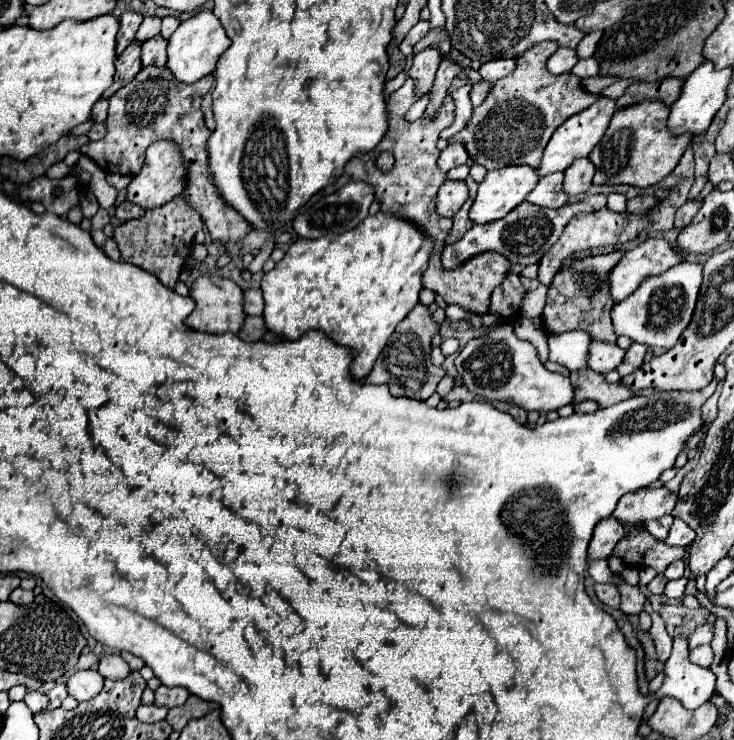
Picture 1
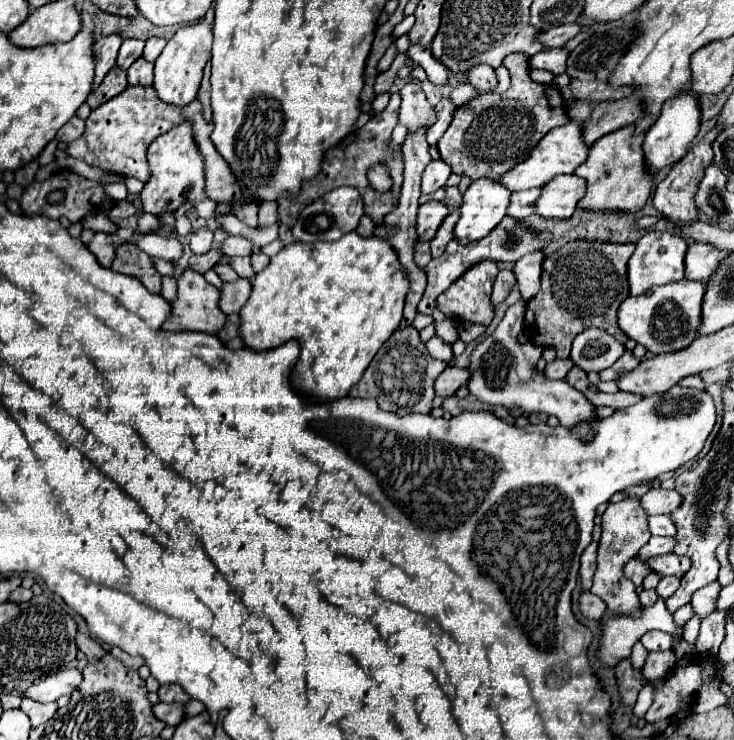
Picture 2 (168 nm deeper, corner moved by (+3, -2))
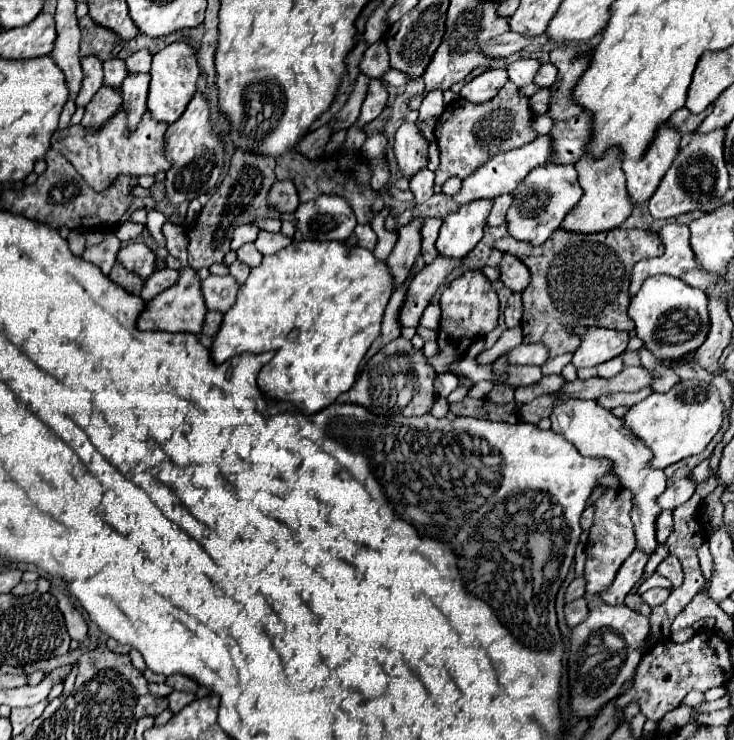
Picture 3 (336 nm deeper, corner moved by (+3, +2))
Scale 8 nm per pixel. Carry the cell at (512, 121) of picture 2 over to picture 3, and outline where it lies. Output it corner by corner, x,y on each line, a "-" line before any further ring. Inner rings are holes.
507,80
501,92
487,102
475,104
463,98
453,100
435,126
435,140
441,150
441,164
435,170
435,182
443,184
451,176
467,178
495,154
533,142
537,138
537,132
533,130
533,118
535,114
529,106
529,96
521,96
519,86
511,80

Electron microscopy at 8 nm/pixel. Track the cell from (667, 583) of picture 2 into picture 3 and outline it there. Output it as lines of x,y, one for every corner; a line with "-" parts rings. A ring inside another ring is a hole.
651,588
651,590
647,590
647,592
643,594
643,600
645,600
651,608
655,608
655,606
663,604
669,594
671,594
671,590
667,590
667,588

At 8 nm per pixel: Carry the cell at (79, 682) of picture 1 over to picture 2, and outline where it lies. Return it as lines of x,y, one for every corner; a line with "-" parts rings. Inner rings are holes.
67,668
57,674
49,674
41,682
35,682
31,688
27,688
21,696
35,700
35,702
55,702
63,694
71,694
75,686
83,680
81,672
77,668

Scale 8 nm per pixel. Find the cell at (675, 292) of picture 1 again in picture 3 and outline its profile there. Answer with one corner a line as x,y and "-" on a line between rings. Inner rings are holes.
651,276
631,298
629,318
635,322
637,336
659,360
679,360
697,350
709,332
707,296
703,290
683,284
673,276

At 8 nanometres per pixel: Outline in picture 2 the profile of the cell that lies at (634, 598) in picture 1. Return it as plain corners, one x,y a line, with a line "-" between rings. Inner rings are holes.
625,498
617,504
609,504
601,518
601,540
597,548
597,570
593,576
591,592
599,596
613,614
633,614
639,610
639,598
635,594
633,582
623,574
623,566
637,556
637,550
647,544
651,538
647,530
647,512
641,508
639,500

